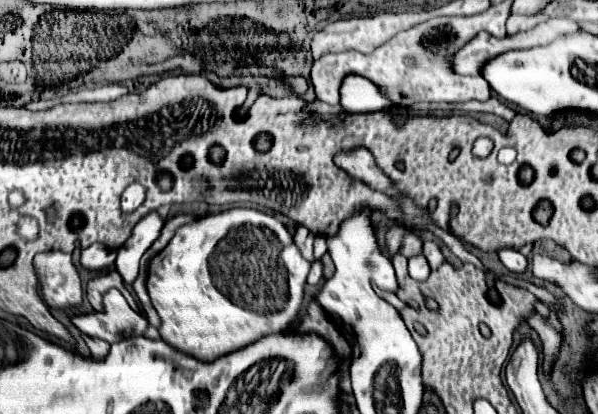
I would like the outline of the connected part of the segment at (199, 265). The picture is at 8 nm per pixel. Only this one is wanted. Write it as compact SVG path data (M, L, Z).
M235 207L179 227L169 245L151 261L147 289L161 317L159 333L163 341L185 355L211 363L219 355L247 347L247 343L255 343L263 335L289 329L301 309L309 269L311 263L301 257L291 233L277 215Z

